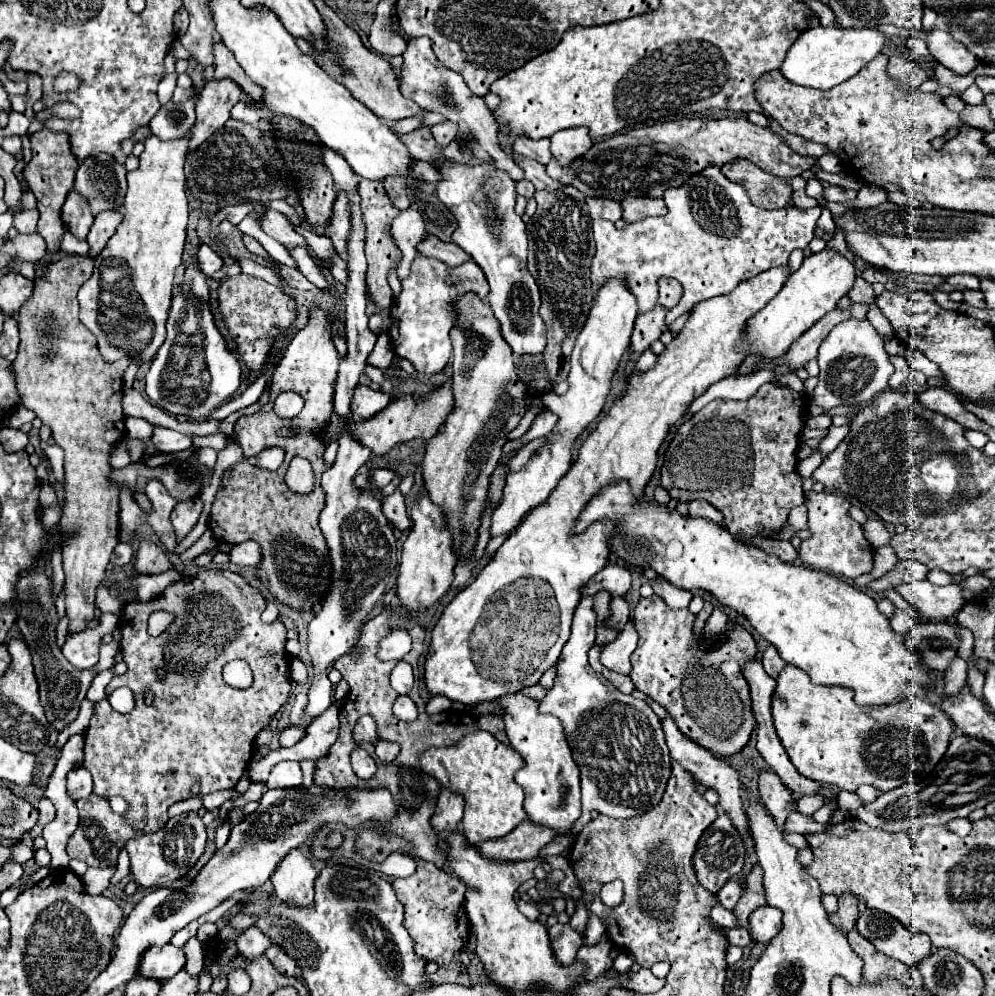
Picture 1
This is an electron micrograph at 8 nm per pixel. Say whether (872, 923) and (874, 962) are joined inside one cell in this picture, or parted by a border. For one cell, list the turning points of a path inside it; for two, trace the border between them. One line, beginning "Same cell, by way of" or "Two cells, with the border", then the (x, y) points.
Two cells, with the border (856, 928), (859, 934), (869, 940), (880, 953), (886, 954), (889, 958), (904, 962), (910, 967)

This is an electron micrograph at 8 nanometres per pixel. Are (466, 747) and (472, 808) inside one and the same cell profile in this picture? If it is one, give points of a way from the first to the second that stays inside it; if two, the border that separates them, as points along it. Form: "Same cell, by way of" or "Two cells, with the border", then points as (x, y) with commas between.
Same cell, by way of (464, 768), (479, 776), (479, 795)

